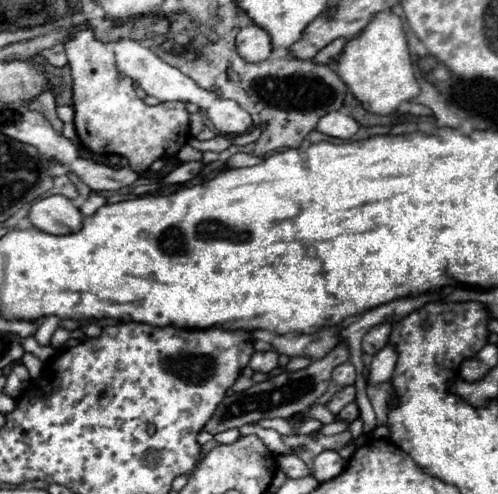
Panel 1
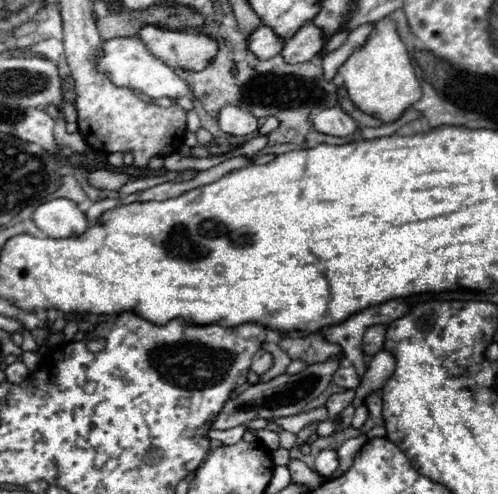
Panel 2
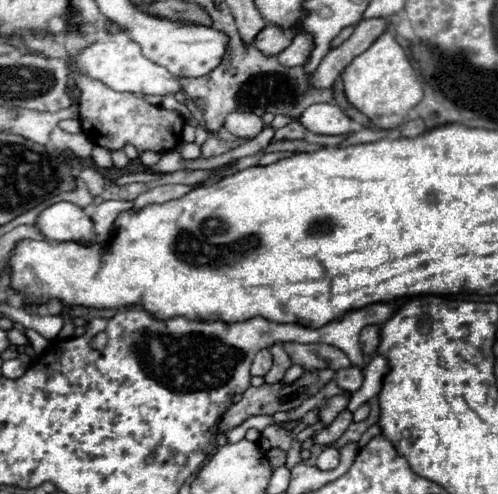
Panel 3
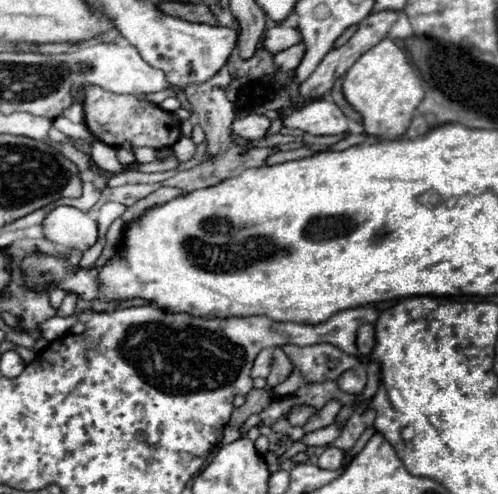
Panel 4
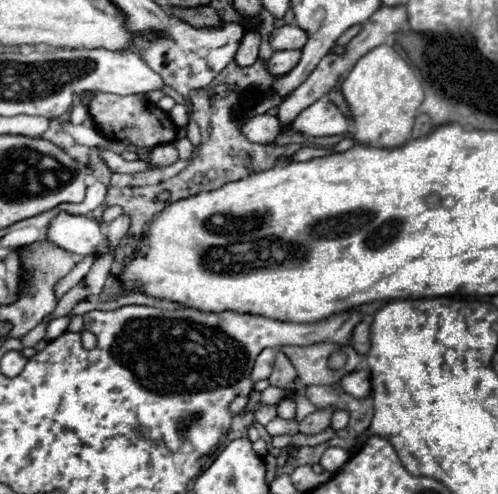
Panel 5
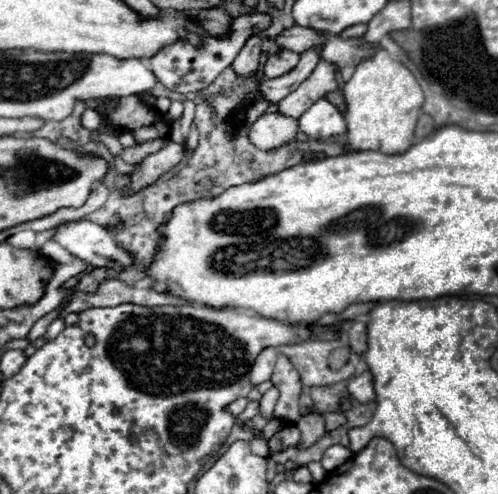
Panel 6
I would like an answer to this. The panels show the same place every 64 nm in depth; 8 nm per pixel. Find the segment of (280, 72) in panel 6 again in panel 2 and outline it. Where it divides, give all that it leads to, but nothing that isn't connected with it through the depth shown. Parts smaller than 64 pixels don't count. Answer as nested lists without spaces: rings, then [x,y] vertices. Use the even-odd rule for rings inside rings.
[[[304,24],[282,48],[282,58],[288,64],[310,62],[324,48],[326,40],[322,32],[314,24]]]

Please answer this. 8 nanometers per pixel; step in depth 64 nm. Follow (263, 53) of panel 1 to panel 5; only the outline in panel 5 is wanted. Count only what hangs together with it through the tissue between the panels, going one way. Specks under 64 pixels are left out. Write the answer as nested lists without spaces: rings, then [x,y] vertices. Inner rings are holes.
[[[298,26],[276,28],[270,36],[270,46],[274,50],[302,50],[308,42],[308,34]]]

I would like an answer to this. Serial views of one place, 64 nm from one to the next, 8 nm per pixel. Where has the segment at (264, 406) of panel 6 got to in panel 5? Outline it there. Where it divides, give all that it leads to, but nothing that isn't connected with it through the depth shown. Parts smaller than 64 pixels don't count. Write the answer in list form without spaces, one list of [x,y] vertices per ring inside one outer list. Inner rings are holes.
[[[268,386],[264,392],[262,392],[262,406],[276,406],[278,400],[284,396],[286,392],[276,388],[276,386]]]

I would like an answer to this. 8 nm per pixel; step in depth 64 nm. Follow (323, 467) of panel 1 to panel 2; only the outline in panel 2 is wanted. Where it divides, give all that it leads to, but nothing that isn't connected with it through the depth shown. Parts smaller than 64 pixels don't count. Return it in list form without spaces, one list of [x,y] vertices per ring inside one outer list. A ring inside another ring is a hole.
[[[322,450],[316,458],[316,470],[322,476],[330,476],[338,468],[338,454],[336,450]]]

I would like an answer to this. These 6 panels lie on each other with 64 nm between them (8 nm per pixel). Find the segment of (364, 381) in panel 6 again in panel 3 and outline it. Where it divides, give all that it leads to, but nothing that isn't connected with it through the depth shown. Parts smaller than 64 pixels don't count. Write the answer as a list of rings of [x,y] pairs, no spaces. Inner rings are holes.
[[[350,366],[350,368],[342,368],[340,372],[334,374],[334,382],[348,394],[354,394],[362,382],[364,382],[364,370],[358,366]]]

